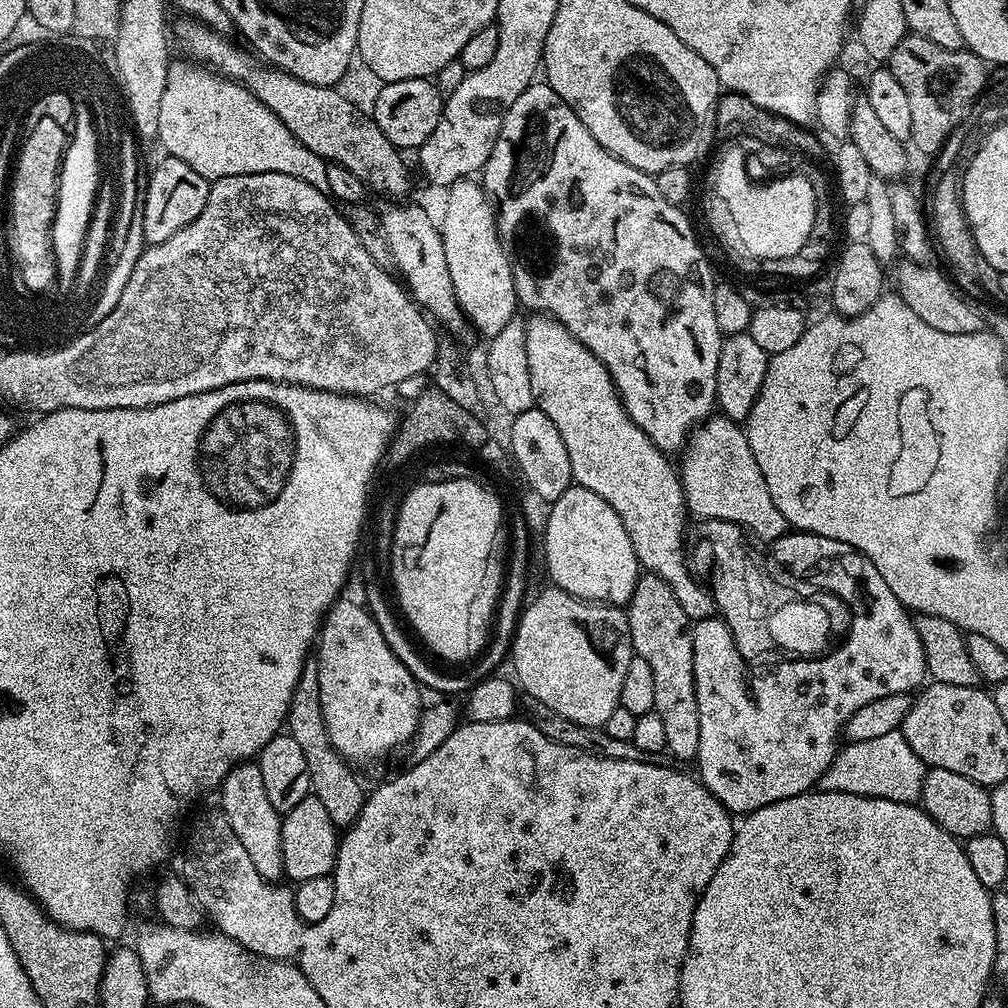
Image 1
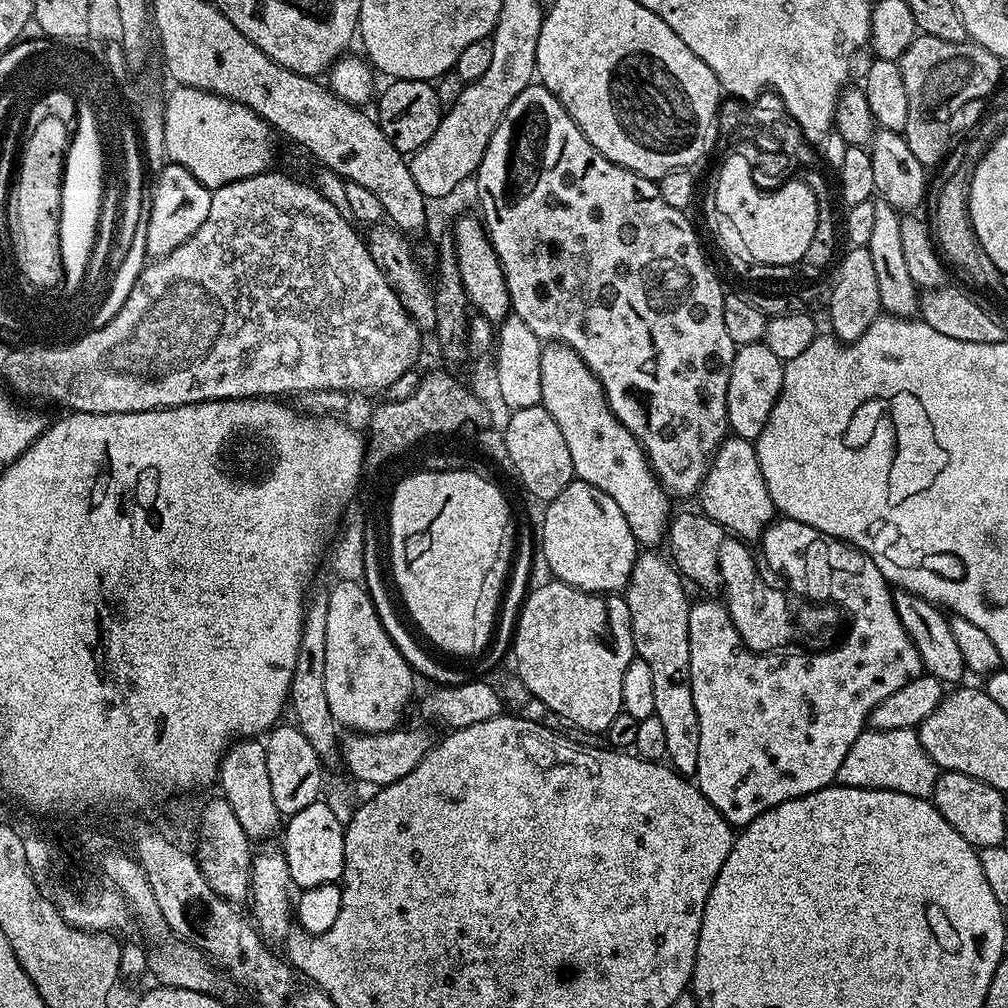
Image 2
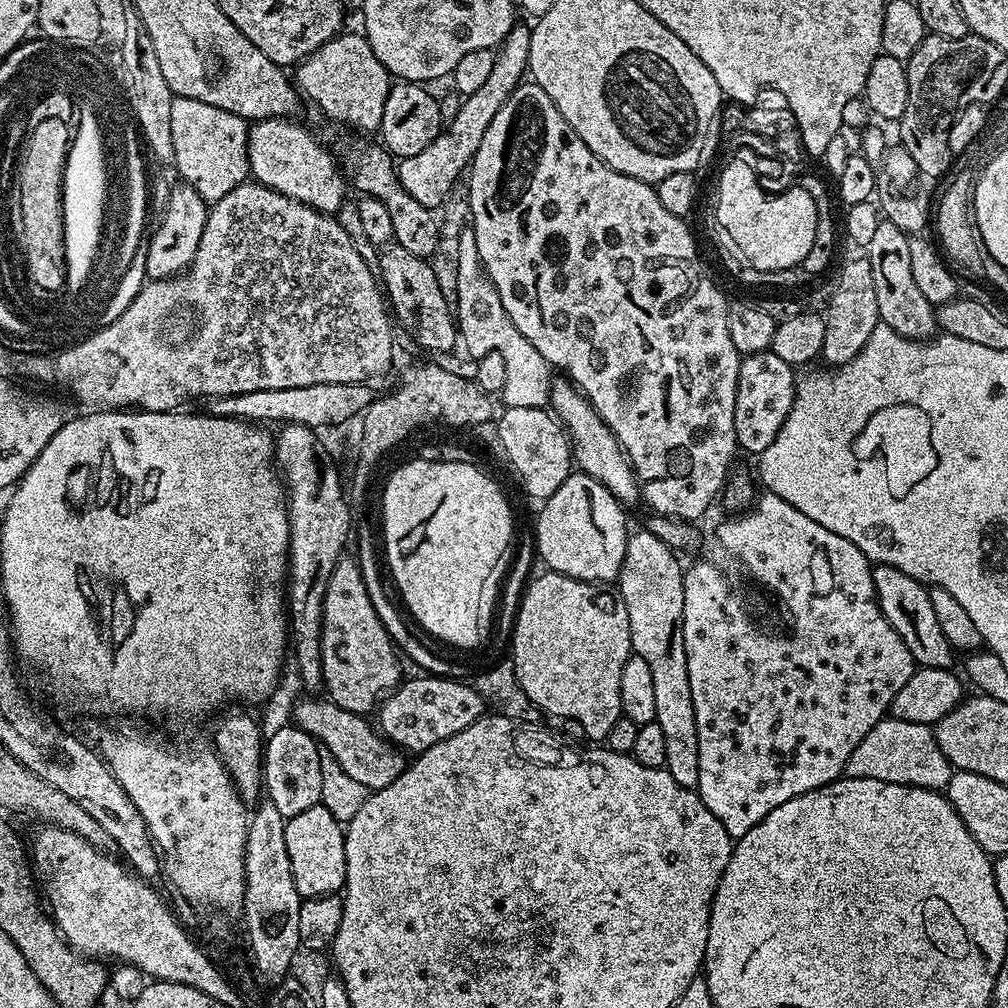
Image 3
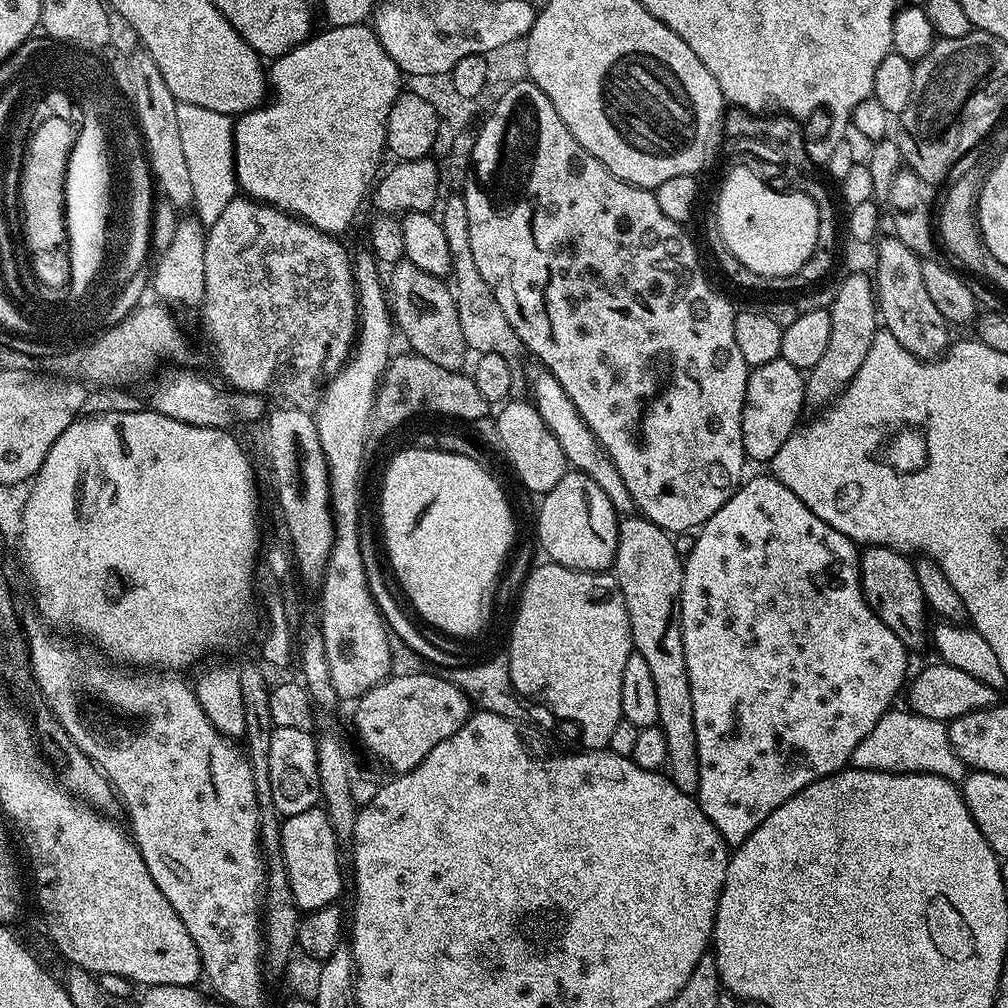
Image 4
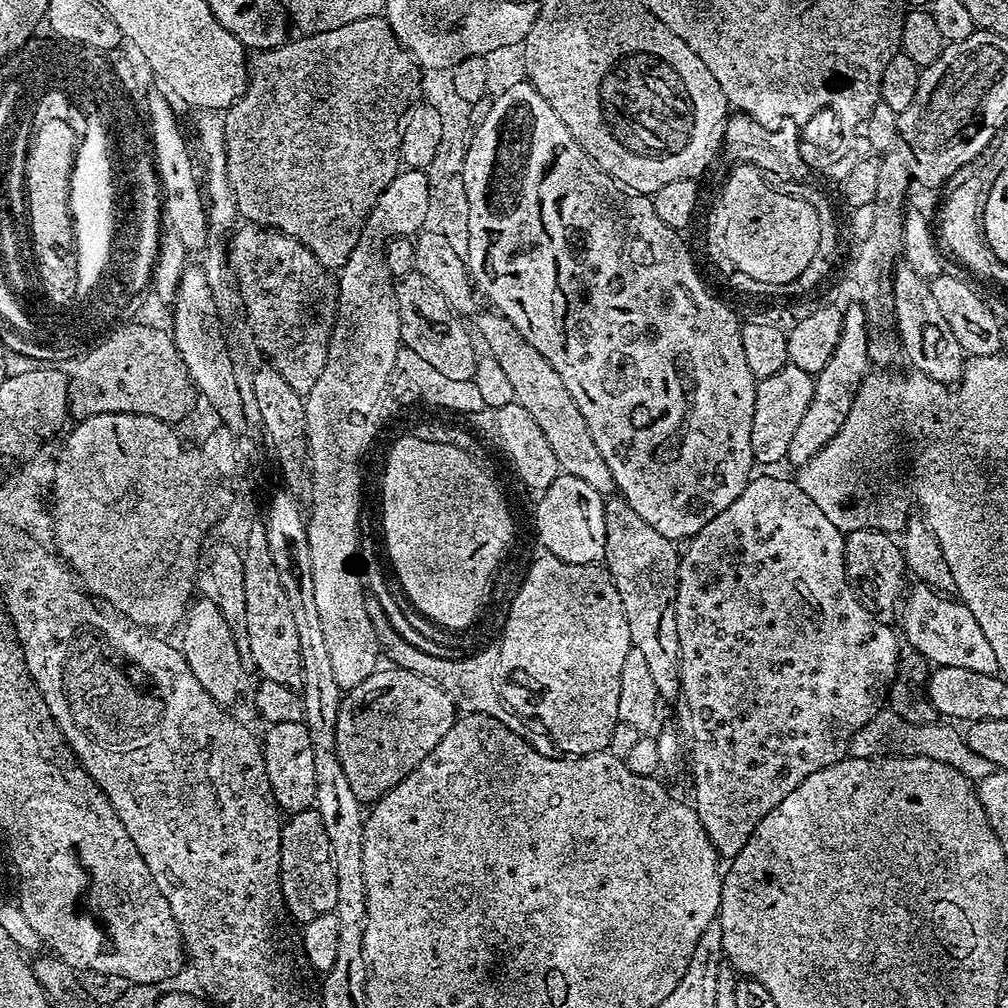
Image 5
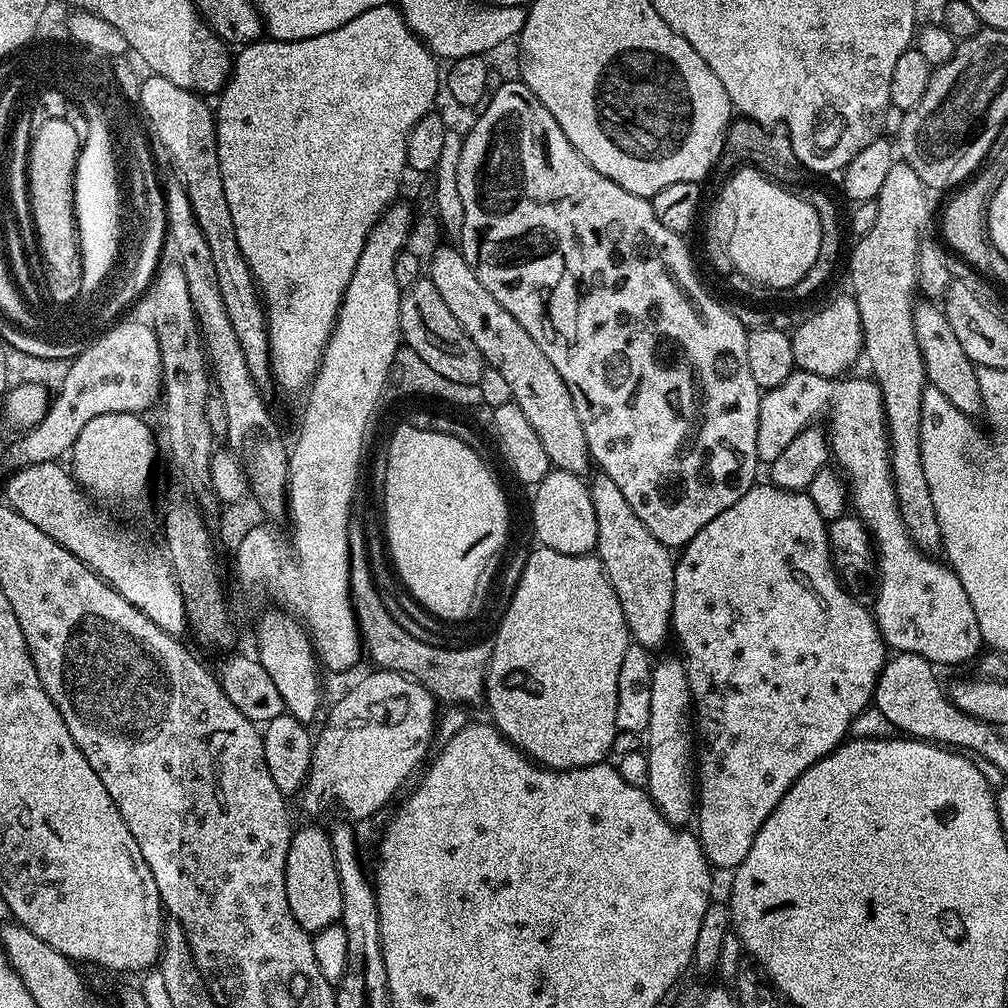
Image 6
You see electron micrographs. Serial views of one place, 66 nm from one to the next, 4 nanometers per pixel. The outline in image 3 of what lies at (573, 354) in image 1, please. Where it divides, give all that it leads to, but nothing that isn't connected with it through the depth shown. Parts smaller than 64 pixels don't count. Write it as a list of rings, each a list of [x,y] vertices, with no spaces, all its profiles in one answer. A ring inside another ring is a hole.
[[[558,378],[551,381],[550,408],[557,420],[564,425],[564,431],[572,442],[572,454],[577,469],[590,478],[602,482],[610,494],[625,506],[631,506],[635,500],[641,499],[640,489],[636,478],[636,471],[624,453],[624,447],[620,444],[617,433],[606,426],[606,422],[594,410],[592,403],[587,400],[584,393],[567,378]]]

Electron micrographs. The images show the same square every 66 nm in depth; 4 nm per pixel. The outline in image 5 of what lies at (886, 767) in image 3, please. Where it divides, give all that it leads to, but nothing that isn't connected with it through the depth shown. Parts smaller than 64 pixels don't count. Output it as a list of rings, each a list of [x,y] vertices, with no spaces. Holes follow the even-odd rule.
[[[883,707],[866,727],[858,730],[849,744],[849,755],[854,757],[876,757],[882,755],[920,756],[944,761],[946,765],[954,766],[968,780],[979,782],[982,778],[996,772],[992,762],[980,754],[970,750],[967,739],[955,729],[953,723],[935,720],[931,723],[911,723],[902,718],[891,707]]]

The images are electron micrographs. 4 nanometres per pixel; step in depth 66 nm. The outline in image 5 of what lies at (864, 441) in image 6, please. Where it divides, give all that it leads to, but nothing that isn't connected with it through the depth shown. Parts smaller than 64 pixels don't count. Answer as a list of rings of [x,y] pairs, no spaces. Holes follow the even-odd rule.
[[[788,363],[782,366],[782,370],[756,381],[750,450],[757,465],[776,464],[787,457],[790,438],[794,438],[794,430],[798,430],[798,422],[802,422],[802,414],[806,414],[806,406],[810,406],[813,379],[813,373],[798,370],[798,366]],[[919,582],[913,583],[899,605],[899,631],[904,631],[903,639],[908,639],[907,647],[913,652],[922,654],[929,665],[959,666],[962,670],[974,670],[977,674],[999,673],[998,658],[994,658],[994,649],[990,646],[986,634],[982,634],[982,626],[978,626],[978,618],[970,614],[970,610],[961,604],[959,599],[945,596],[943,592],[935,592],[930,586]]]

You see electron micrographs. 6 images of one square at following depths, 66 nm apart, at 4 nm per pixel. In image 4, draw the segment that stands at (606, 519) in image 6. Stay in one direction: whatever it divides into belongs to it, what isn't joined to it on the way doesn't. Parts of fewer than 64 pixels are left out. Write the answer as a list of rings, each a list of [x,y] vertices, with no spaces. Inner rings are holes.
[[[637,514],[619,521],[614,575],[622,590],[630,618],[632,646],[650,665],[654,691],[658,693],[658,727],[666,734],[668,763],[666,775],[687,796],[700,791],[698,746],[694,734],[694,702],[690,702],[690,678],[686,674],[686,654],[680,629],[680,591],[684,565],[671,535],[654,522]]]

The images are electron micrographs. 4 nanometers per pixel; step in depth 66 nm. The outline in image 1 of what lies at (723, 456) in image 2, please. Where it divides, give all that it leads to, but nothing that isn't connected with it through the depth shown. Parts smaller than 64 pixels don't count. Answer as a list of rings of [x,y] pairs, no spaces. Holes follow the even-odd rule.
[[[723,414],[709,416],[689,435],[683,456],[678,471],[680,485],[684,488],[684,502],[691,515],[693,512],[696,518],[724,519],[739,524],[760,542],[771,542],[788,533],[788,519],[778,506],[774,506],[766,478],[762,478],[762,470],[758,470],[758,462],[754,462],[748,433],[737,421]]]

